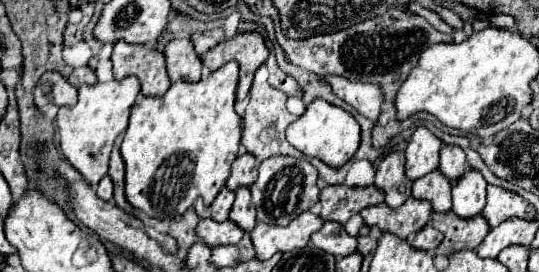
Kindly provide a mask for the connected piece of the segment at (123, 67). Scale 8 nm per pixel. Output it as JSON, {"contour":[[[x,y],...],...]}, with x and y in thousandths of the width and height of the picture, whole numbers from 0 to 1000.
{"contour":[[[221,147],[210,173],[206,224],[212,287],[254,279],[262,301],[262,346],[269,353],[302,353],[317,316],[306,206],[291,176]]]}

